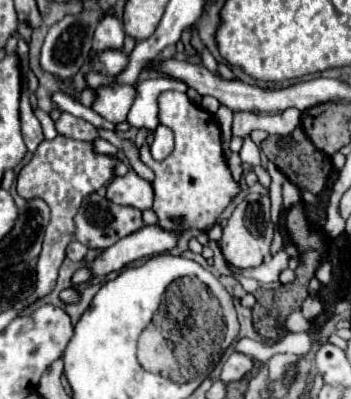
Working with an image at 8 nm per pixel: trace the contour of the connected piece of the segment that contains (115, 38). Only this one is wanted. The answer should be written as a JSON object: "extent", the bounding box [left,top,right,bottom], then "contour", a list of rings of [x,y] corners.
{"extent":[92,16,125,51],"contour":[[[105,16],[95,29],[92,50],[103,51],[105,48],[121,50],[123,38],[125,38],[125,32],[123,32],[123,25],[118,17]]]}

